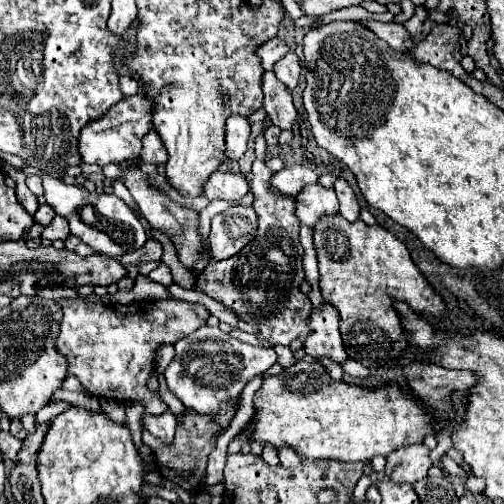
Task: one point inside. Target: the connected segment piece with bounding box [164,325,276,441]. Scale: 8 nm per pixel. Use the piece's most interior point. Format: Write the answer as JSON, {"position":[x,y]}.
{"position":[210,369]}

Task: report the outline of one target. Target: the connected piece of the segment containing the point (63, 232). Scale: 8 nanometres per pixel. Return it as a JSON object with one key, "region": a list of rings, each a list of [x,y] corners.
{"region":[[[56,215],[54,219],[52,219],[52,223],[44,229],[44,233],[42,233],[42,239],[50,239],[50,241],[54,241],[54,239],[68,239],[68,235],[70,235],[70,229],[68,229],[68,221],[64,219],[64,217],[60,217],[60,215]]]}

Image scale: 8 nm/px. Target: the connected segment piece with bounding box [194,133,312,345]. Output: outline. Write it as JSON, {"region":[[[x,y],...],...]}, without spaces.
{"region":[[[260,133],[256,137],[256,159],[250,181],[250,189],[256,195],[252,207],[258,213],[258,231],[254,241],[250,241],[242,253],[236,253],[226,261],[210,261],[198,275],[194,287],[230,307],[238,319],[258,327],[258,339],[290,345],[290,341],[306,337],[312,303],[308,295],[300,291],[306,275],[302,267],[304,247],[300,245],[300,221],[294,215],[294,199],[270,193],[270,179],[274,173],[264,165],[264,151],[266,143]]]}

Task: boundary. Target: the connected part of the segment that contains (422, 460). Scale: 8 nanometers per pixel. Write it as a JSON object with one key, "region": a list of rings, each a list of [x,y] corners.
{"region":[[[410,445],[406,449],[398,449],[398,453],[388,457],[386,463],[386,477],[390,477],[394,483],[416,483],[428,475],[428,469],[432,465],[428,457],[426,445]]]}

